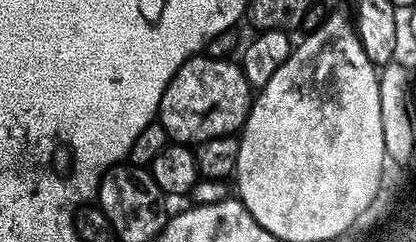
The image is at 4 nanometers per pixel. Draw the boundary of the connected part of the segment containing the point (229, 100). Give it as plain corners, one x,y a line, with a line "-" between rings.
197,56
186,60
178,72
174,72
174,80
166,84
166,92
162,92
162,104
158,120
164,125
169,139
176,144
199,144
217,138
223,134
235,135
243,127
252,107
254,87
248,82
240,64
228,58
209,58

